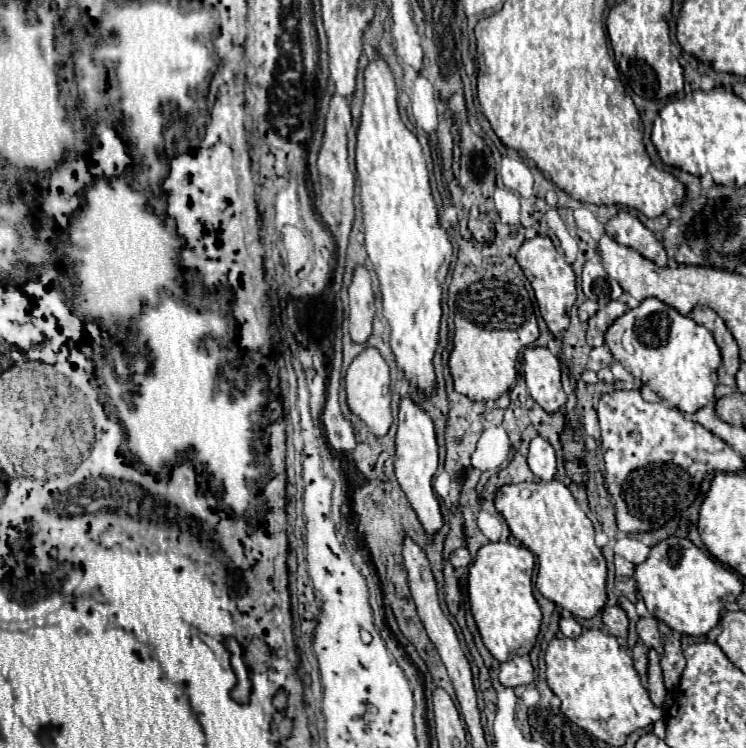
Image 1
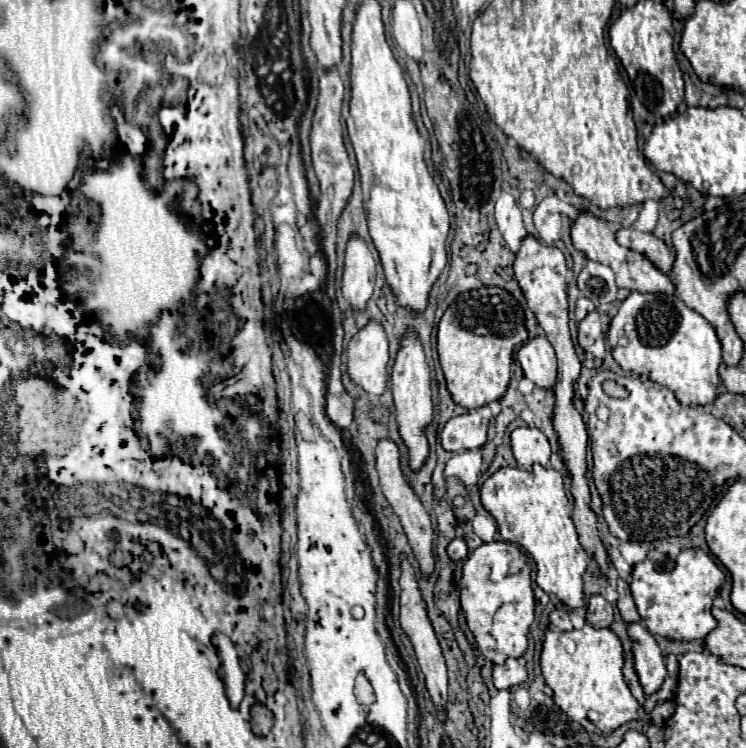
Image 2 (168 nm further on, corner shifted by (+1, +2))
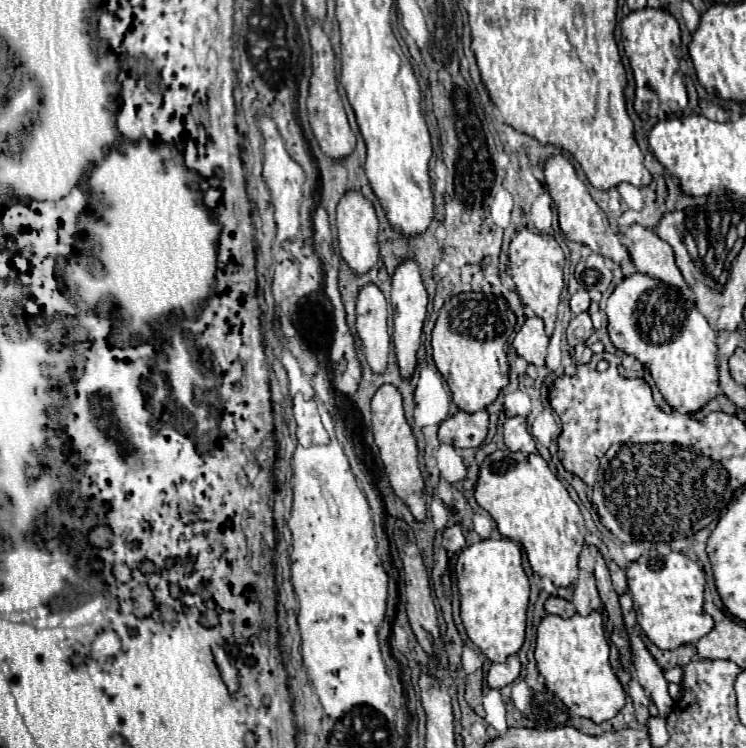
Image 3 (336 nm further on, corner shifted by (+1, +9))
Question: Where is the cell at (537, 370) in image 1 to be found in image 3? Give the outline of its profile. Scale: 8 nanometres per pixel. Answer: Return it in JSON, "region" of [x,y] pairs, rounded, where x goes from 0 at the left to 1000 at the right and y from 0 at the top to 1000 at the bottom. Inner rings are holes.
{"region":[[[706,425],[704,433],[696,439],[688,463],[698,479],[704,479],[714,489],[731,489],[736,452],[728,441],[728,428]]]}

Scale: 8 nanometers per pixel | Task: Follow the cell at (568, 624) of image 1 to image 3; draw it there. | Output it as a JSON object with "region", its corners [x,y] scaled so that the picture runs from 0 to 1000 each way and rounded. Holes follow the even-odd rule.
{"region":[[[741,797],[731,805],[731,816],[733,816],[736,821],[747,821],[747,824],[755,824],[755,826],[763,826],[763,824],[771,821],[768,810],[765,810],[760,802],[755,802],[755,799],[741,799]]]}

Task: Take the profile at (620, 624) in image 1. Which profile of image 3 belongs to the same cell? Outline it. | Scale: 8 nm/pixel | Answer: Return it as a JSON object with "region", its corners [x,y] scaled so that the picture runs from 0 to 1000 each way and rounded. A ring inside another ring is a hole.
{"region":[[[779,762],[771,781],[768,807],[779,824],[790,824],[792,818],[808,818],[808,805],[798,786],[798,773],[792,765]]]}

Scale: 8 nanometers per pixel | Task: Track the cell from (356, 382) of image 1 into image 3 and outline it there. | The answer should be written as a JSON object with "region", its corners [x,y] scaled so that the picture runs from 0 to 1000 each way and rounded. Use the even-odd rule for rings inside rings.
{"region":[[[500,380],[481,390],[476,439],[487,457],[487,473],[500,500],[513,500],[519,492],[524,449],[519,441],[519,404],[511,388]]]}

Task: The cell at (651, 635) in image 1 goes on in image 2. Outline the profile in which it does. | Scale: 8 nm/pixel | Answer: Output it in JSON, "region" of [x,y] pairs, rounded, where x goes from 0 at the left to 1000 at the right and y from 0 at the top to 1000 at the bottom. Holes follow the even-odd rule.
{"region":[[[827,774],[827,793],[830,793],[830,803],[827,803],[827,811],[830,811],[830,820],[835,825],[838,833],[849,833],[849,830],[857,830],[857,820],[854,820],[854,811],[851,811],[851,803],[846,798],[846,790],[843,790],[843,782],[840,777],[835,774]]]}

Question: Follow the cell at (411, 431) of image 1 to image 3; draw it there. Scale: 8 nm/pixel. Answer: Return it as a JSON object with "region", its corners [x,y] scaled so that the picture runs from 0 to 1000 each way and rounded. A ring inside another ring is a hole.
{"region":[[[543,348],[527,369],[527,388],[524,388],[524,406],[529,412],[529,441],[527,441],[527,460],[532,489],[540,508],[548,508],[559,492],[559,471],[564,463],[564,439],[572,420],[572,390],[562,369],[562,358],[554,348]]]}

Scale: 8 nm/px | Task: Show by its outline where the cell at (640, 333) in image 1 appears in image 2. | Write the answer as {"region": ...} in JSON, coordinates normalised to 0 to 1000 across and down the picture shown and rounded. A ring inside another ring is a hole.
{"region":[[[846,389],[843,397],[832,405],[827,421],[819,426],[814,456],[822,480],[838,496],[849,499],[867,499],[867,504],[883,515],[897,517],[913,541],[953,541],[958,536],[958,520],[964,509],[964,485],[966,485],[966,459],[958,448],[958,440],[929,413],[924,413],[910,397],[905,394],[875,394],[875,392],[857,392]]]}

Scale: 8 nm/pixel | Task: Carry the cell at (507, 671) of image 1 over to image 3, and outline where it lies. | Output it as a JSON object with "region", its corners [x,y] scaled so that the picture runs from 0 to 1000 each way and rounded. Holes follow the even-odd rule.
{"region":[[[688,874],[674,888],[658,888],[655,901],[653,901],[653,912],[658,920],[677,920],[680,914],[685,914],[696,906],[696,898],[698,898],[698,885]]]}

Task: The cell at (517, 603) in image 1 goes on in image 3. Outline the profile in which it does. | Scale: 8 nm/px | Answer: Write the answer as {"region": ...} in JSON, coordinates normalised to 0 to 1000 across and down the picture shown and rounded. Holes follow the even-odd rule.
{"region":[[[682,719],[669,722],[645,722],[618,735],[613,749],[613,781],[618,802],[618,829],[629,848],[629,856],[658,882],[674,885],[680,877],[693,874],[704,856],[704,832],[706,832],[706,807],[709,807],[709,775],[698,754],[698,733]]]}

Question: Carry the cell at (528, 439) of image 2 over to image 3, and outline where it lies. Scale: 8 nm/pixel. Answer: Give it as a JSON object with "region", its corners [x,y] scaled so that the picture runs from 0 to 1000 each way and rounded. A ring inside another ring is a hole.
{"region":[[[701,556],[682,559],[674,570],[674,580],[677,580],[677,594],[685,604],[698,604],[701,610],[720,607],[717,586],[709,580],[706,561]]]}

